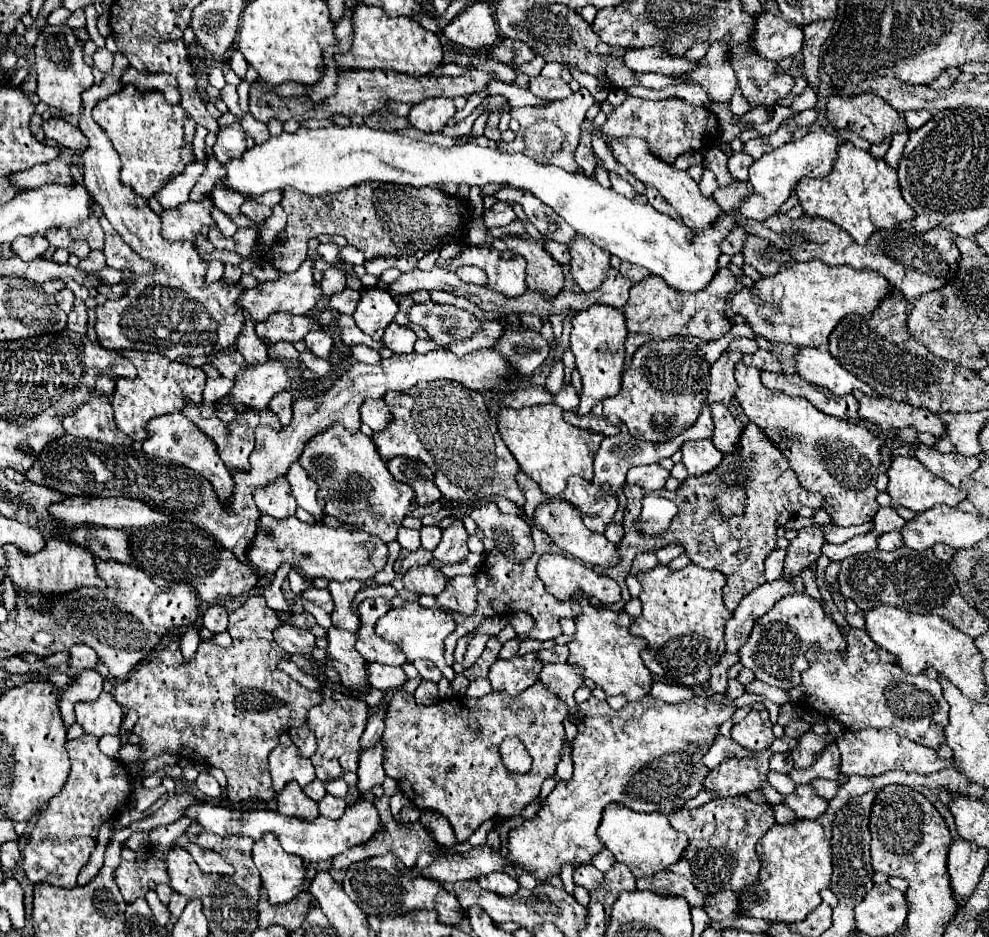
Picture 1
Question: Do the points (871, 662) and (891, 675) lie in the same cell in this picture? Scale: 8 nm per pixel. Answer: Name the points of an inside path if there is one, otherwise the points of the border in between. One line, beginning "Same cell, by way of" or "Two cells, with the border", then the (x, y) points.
Same cell, by way of (880, 673)

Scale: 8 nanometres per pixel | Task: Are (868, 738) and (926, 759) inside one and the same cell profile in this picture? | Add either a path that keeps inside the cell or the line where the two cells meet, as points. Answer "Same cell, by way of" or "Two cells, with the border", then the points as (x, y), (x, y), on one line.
Same cell, by way of (888, 750)

